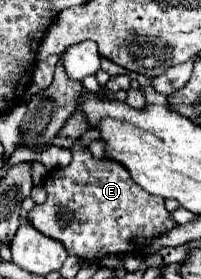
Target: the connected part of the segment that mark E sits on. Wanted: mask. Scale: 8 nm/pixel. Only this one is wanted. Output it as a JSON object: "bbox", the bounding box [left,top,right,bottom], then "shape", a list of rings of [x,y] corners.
{"bbox":[28,139,178,261],"shape":[[[80,139],[74,143],[72,161],[64,169],[52,169],[46,175],[44,189],[48,191],[48,199],[42,205],[36,205],[28,219],[30,223],[44,235],[58,239],[70,255],[76,255],[84,261],[100,261],[104,255],[124,255],[124,253],[142,253],[146,245],[168,231],[172,231],[178,223],[174,223],[172,215],[164,207],[162,197],[154,197],[146,193],[140,185],[134,183],[124,165],[114,159],[96,159]]]}

